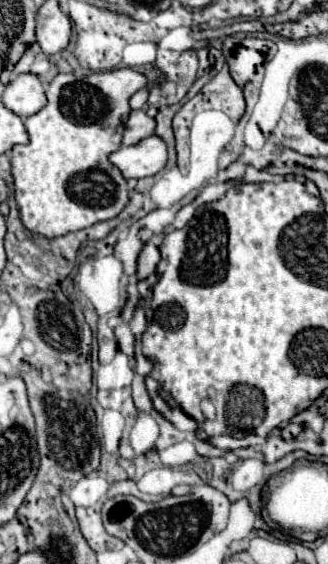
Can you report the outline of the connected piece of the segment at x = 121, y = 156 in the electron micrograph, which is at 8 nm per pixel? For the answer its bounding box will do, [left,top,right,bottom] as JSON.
[109,136,167,178]

